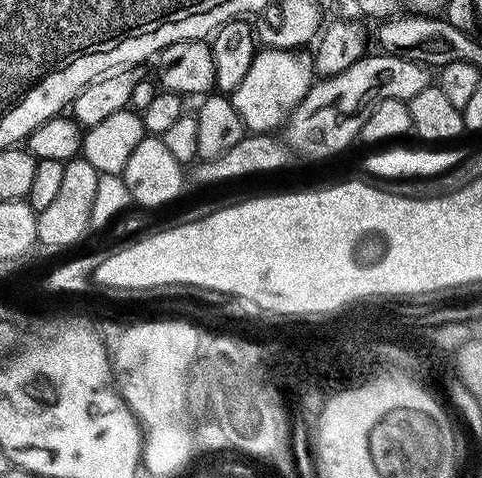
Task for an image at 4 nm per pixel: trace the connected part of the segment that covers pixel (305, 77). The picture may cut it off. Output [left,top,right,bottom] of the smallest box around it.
[230,48,315,133]

